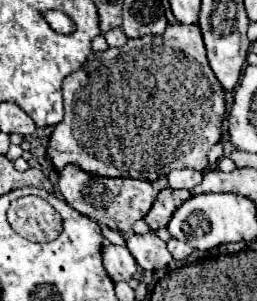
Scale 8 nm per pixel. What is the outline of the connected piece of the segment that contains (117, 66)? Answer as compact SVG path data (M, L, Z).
M170 24L166 28L164 34L160 36L142 36L136 40L128 40L122 48L108 48L106 52L94 52L88 56L86 64L70 74L64 80L62 86L64 92L64 120L54 128L52 136L50 136L50 146L48 146L48 160L56 166L56 168L64 168L66 164L76 164L78 168L98 174L98 176L110 176L110 178L138 178L138 180L150 180L154 182L160 176L166 176L170 170L176 168L194 168L194 170L206 170L208 168L208 160L206 154L208 150L220 140L222 136L222 116L226 112L224 106L224 88L220 86L220 82L216 80L208 60L206 60L206 48L202 42L202 34L200 28L196 24L186 26L186 24Z

